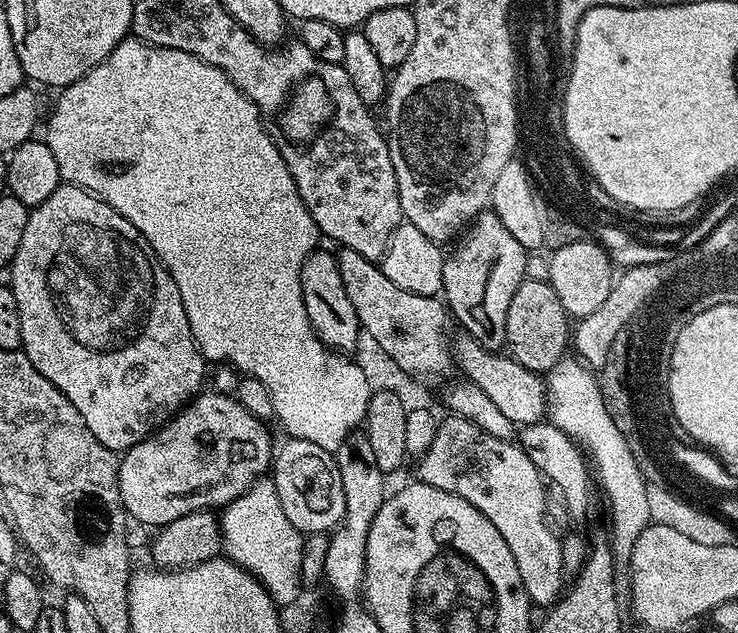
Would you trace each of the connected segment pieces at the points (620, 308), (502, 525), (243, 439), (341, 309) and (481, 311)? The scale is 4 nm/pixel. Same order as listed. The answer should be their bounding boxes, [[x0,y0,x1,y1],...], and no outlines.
[[572,264,669,370],[415,414,566,606],[119,390,274,526],[302,250,362,354],[443,210,529,350]]

